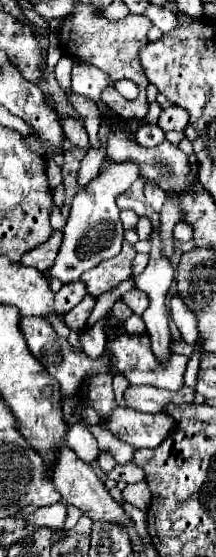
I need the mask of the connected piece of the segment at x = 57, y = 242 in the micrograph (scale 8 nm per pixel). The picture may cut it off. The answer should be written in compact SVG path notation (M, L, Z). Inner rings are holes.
M53 232L53 236L43 244L43 246L37 246L35 250L23 254L21 258L21 264L23 266L33 266L37 270L47 270L47 266L51 266L51 262L55 260L55 254L61 246L61 238L63 234L61 232Z

